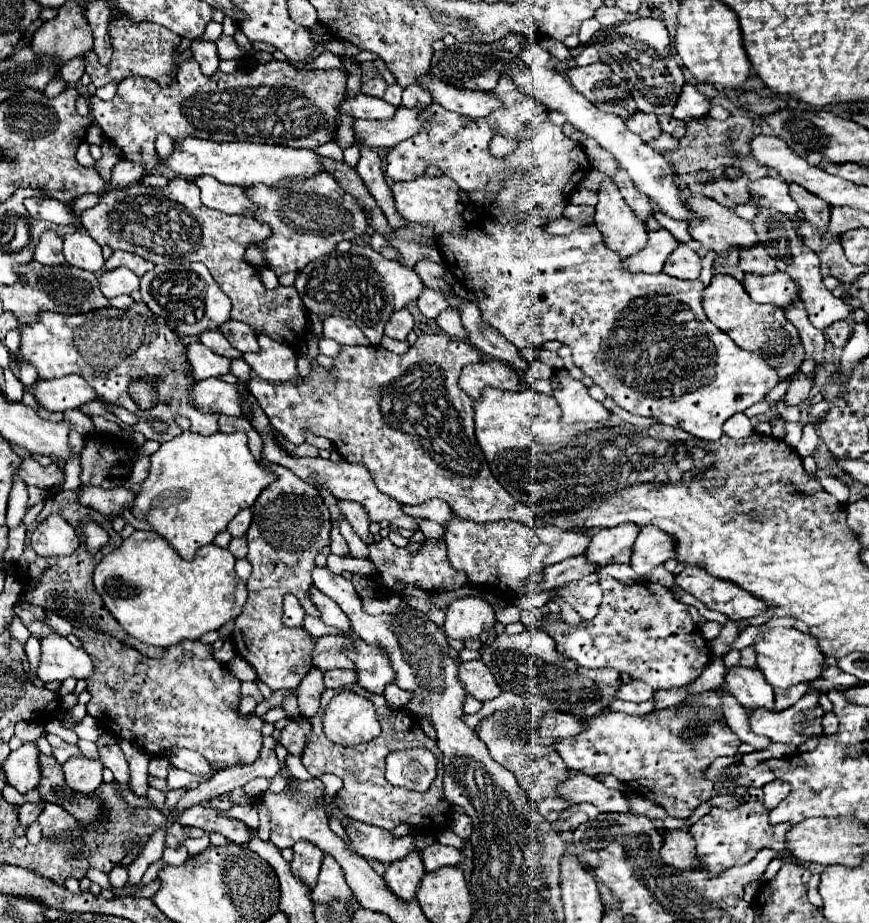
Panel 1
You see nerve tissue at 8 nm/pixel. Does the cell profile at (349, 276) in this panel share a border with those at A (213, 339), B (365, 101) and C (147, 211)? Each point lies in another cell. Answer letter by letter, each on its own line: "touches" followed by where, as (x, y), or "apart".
A: apart
B: apart
C: touches (300, 297)

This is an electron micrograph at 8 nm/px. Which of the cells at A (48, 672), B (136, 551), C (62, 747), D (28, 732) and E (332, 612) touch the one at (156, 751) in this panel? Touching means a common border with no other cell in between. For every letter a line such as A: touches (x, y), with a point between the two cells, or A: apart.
A: touches (92, 661)
B: touches (182, 642)
C: apart
D: apart
E: apart

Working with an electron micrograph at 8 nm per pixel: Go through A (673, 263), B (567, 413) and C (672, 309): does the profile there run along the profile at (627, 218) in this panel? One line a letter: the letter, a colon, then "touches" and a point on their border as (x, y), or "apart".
A: apart
B: apart
C: touches (606, 243)

